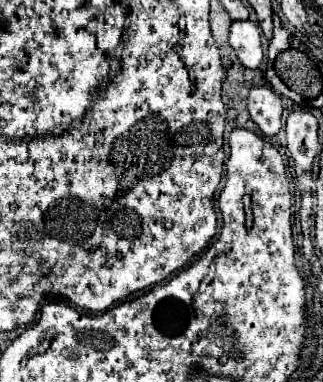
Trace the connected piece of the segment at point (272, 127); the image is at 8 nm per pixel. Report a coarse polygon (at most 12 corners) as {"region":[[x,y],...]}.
{"region":[[250,90],[248,110],[264,136],[282,128],[280,96]]}

